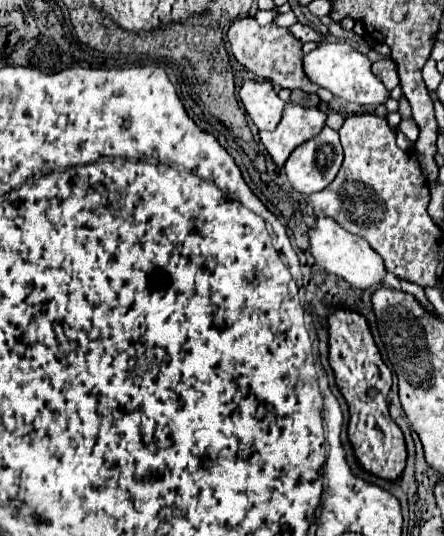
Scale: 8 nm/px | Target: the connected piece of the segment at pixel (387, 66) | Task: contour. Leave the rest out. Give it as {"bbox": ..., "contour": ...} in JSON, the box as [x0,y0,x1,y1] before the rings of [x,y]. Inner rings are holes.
{"bbox":[372,58,400,90],"contour":[[[382,58],[382,60],[378,60],[378,62],[372,64],[372,74],[374,74],[376,78],[380,78],[382,84],[384,84],[388,90],[396,88],[398,82],[400,82],[400,80],[398,80],[398,72],[396,72],[396,64],[392,64],[392,60],[386,60],[386,58]]]}

